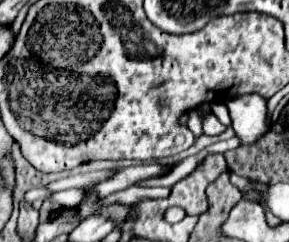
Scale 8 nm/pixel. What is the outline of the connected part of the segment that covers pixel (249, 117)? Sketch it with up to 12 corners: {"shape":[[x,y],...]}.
{"shape":[[258,94],[228,100],[242,144],[266,132],[266,100]]}

